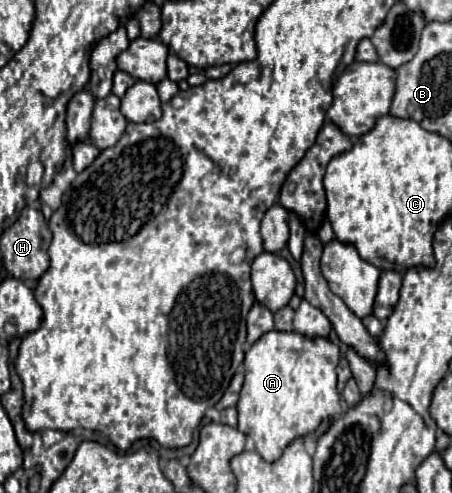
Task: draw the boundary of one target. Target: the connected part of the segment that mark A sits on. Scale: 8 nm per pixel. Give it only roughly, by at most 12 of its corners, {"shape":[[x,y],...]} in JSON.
{"shape":[[269,330],[237,428],[265,460],[341,414],[337,344]]}

